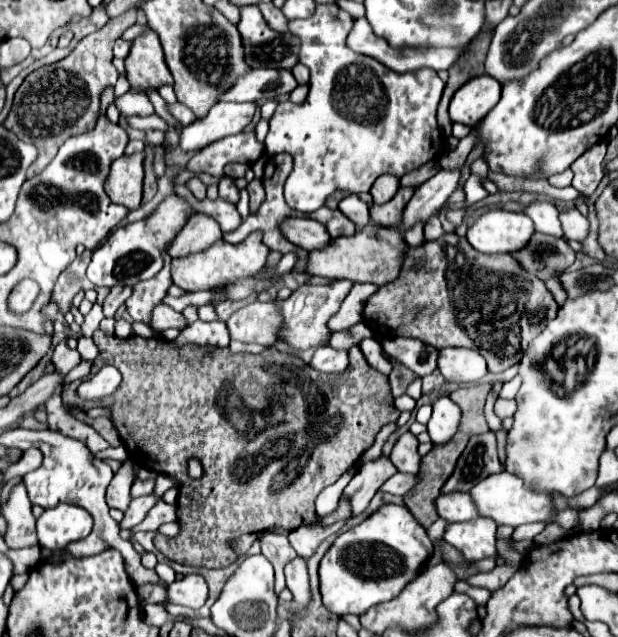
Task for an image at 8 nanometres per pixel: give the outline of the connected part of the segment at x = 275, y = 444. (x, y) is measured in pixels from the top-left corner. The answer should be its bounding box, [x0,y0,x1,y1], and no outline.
[62,329,400,569]

